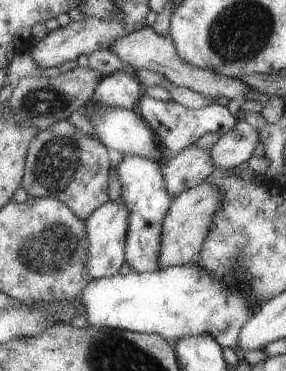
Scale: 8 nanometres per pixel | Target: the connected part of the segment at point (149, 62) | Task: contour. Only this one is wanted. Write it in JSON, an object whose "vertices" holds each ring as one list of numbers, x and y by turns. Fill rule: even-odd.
{"vertices":[[146,25,114,41,110,51,130,69,135,71,149,69,149,71,163,74,163,77,166,77,173,86,187,87,191,91,201,93,204,96,225,97,232,104,232,107,245,100,245,95,249,91,253,91,249,85,245,85,238,78,223,77,223,74,213,73,213,71,193,69,191,65,187,67,187,63,179,61,171,38,168,35,165,35,165,37,158,35,151,27]]}

